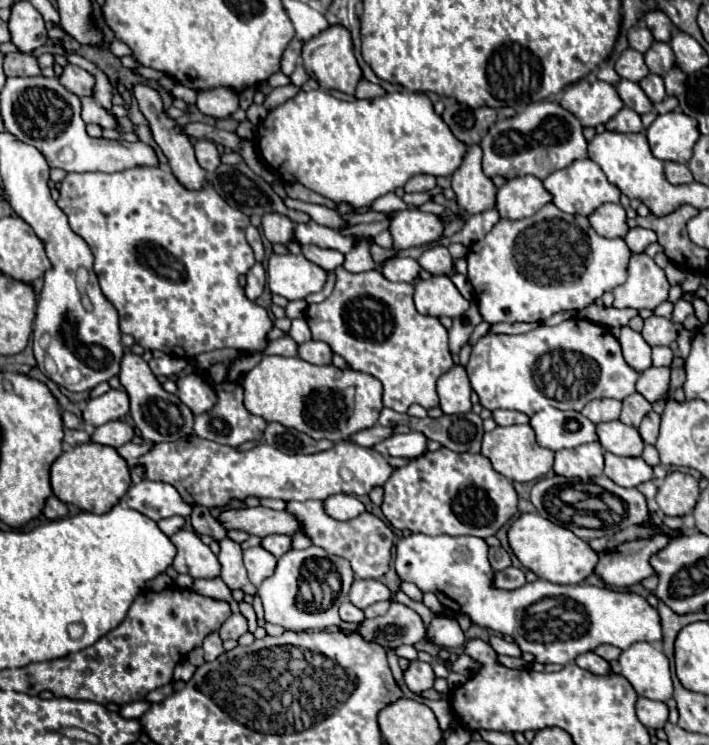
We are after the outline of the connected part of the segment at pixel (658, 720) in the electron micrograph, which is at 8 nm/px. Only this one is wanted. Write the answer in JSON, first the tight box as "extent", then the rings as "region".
{"extent":[635,697,669,729],"region":[[[639,697],[635,709],[637,709],[639,721],[649,729],[663,729],[663,725],[667,723],[669,709],[663,701],[651,701],[651,699]]]}

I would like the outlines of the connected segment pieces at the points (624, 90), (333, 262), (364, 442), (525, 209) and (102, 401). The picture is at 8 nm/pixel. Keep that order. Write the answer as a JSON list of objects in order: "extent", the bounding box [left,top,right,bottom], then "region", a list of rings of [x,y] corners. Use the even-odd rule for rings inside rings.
[{"extent":[617,79,653,115],"region":[[[621,79],[619,85],[617,85],[617,93],[619,93],[619,97],[623,99],[623,103],[625,103],[627,107],[635,109],[639,115],[653,111],[653,103],[651,103],[651,99],[645,95],[645,91],[639,87],[639,83]]]},{"extent":[301,245,345,271],"region":[[[303,245],[301,249],[303,249],[303,255],[309,261],[317,263],[325,271],[333,271],[339,265],[343,265],[343,261],[345,261],[345,255],[341,251],[337,251],[337,249],[321,249],[317,245]]]},{"extent":[351,425,391,447],"region":[[[375,425],[371,429],[363,429],[355,435],[351,435],[351,441],[357,443],[359,447],[375,447],[377,443],[385,441],[387,437],[391,437],[391,429],[389,427],[381,427],[381,425]]]},{"extent":[497,175,551,219],"region":[[[533,175],[513,177],[497,191],[497,209],[505,219],[531,217],[549,201],[551,195]]]},{"extent":[83,391,129,427],"region":[[[107,391],[101,397],[89,399],[83,409],[83,421],[91,427],[99,427],[109,421],[123,419],[129,413],[129,397],[125,391]]]}]

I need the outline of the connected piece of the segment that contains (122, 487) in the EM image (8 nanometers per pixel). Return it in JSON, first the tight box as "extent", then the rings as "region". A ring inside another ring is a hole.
{"extent":[51,443,131,513],"region":[[[83,443],[73,447],[69,453],[63,453],[51,465],[51,489],[57,499],[63,503],[77,505],[81,511],[107,513],[131,485],[131,471],[125,459],[117,455],[113,447],[99,443]]]}

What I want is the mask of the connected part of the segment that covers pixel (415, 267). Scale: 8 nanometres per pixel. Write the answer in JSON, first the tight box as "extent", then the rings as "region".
{"extent":[381,257,419,283],"region":[[[391,257],[381,263],[381,273],[389,281],[405,281],[405,283],[415,283],[419,277],[419,263],[411,257]]]}

